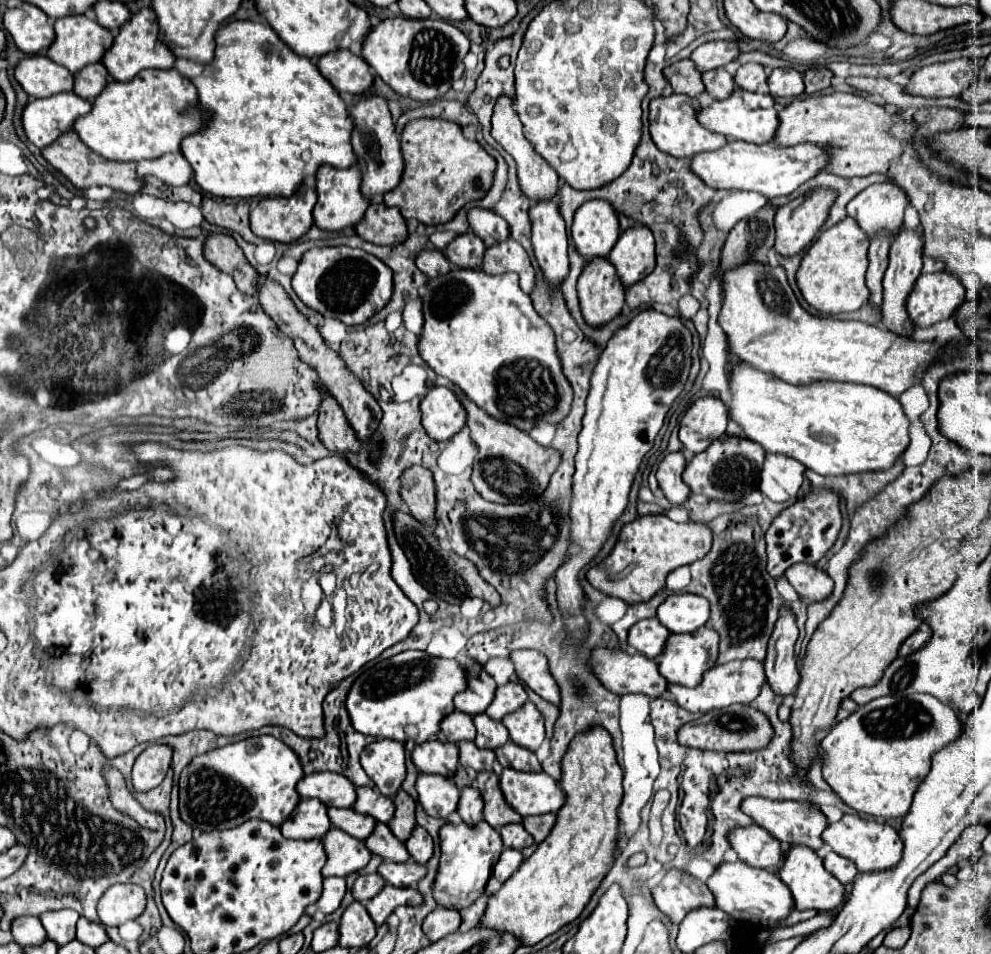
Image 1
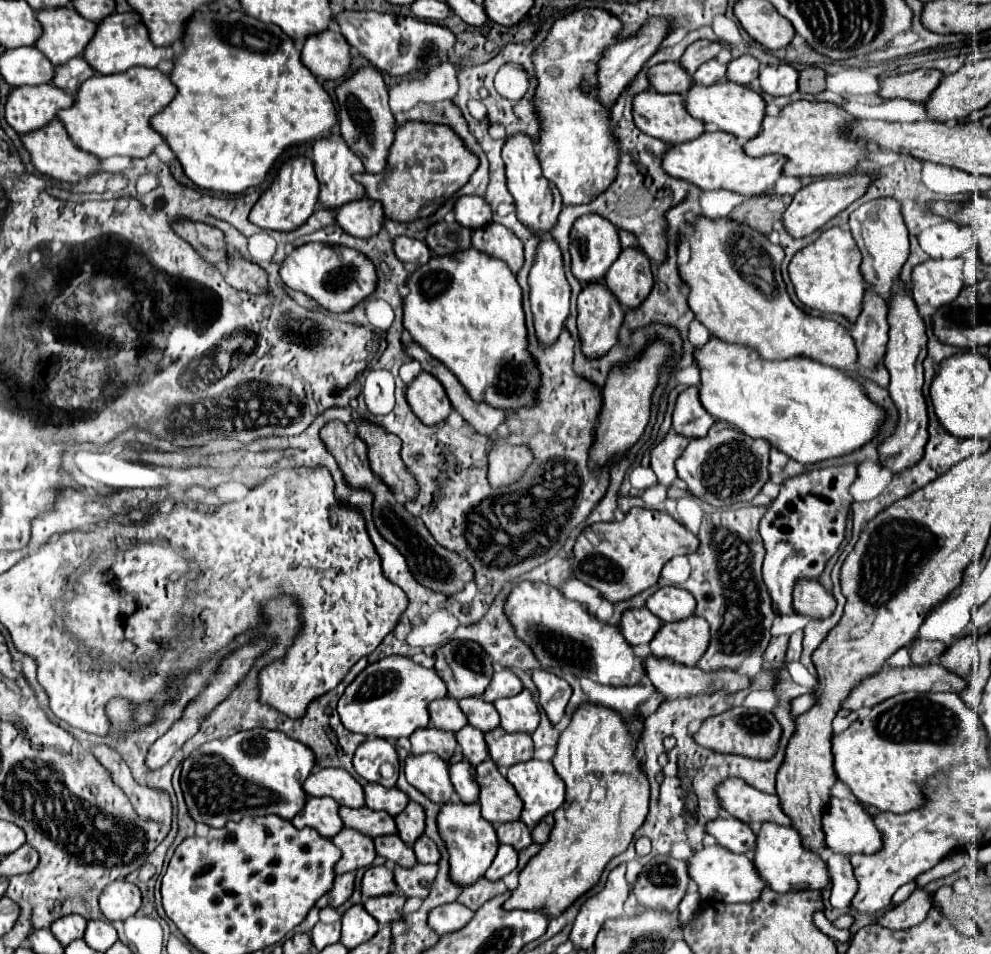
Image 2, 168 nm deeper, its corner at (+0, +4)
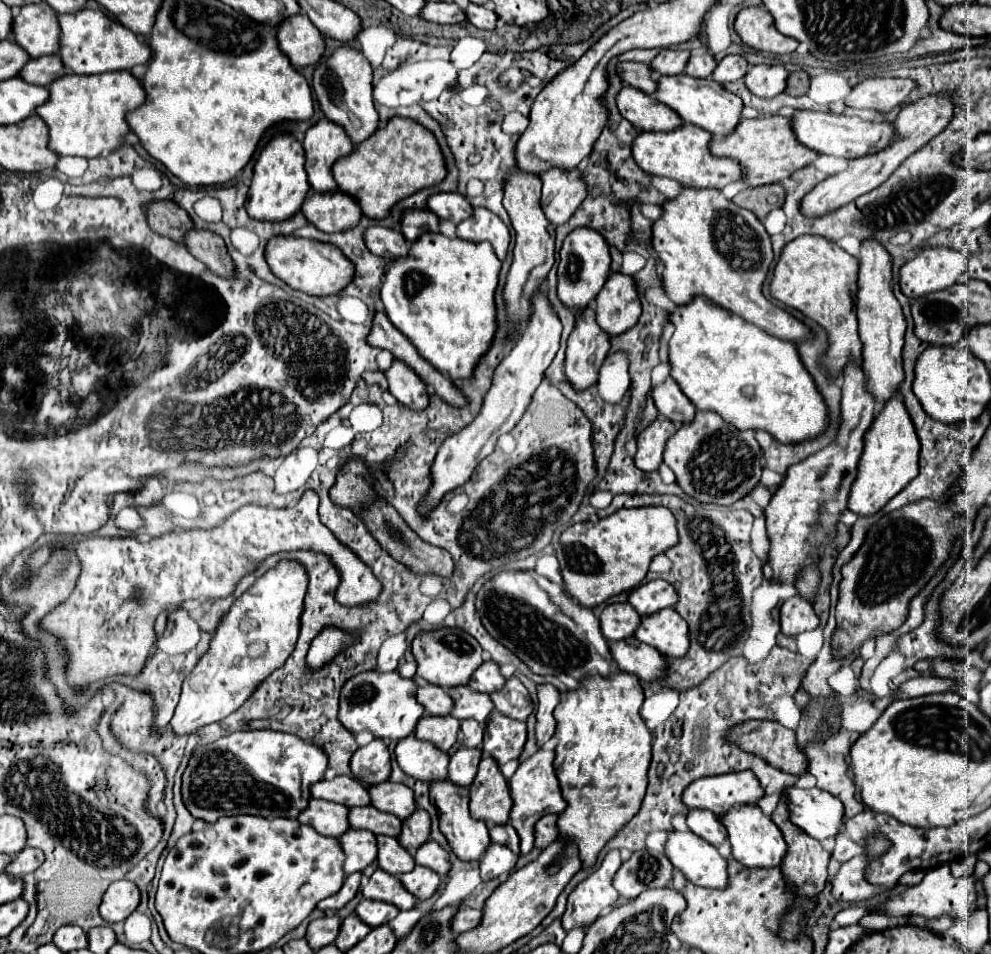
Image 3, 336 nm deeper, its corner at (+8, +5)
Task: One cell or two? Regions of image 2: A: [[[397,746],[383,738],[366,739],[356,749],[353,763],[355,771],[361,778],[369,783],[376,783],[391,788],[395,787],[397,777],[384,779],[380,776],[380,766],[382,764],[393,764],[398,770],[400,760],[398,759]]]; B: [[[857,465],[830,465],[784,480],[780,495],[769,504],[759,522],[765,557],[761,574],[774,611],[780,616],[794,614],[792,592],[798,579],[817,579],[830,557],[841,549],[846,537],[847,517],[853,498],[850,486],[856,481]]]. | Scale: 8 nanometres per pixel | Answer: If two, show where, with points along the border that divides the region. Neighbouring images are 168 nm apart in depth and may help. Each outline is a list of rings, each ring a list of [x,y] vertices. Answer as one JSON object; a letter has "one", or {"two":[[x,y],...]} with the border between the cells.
{"A":"one","B":"one"}

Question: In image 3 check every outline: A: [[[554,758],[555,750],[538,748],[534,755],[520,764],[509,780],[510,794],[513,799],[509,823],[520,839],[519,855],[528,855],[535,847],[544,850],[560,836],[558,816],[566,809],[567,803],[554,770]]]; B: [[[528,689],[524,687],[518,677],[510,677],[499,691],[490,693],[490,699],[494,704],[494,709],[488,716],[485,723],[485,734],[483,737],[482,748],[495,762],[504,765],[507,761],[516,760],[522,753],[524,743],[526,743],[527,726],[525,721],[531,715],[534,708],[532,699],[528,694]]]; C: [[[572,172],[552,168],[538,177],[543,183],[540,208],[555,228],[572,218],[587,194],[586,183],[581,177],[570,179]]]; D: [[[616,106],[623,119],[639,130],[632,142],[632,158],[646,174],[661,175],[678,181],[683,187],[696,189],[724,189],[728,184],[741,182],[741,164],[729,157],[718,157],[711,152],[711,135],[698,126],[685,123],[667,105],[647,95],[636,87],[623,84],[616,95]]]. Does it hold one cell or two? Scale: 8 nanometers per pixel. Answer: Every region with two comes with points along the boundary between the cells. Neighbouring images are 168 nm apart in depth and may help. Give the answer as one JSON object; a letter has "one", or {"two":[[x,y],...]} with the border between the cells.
{"A":{"two":[[558,814],[546,814],[535,823],[535,846]]},"B":{"two":[[495,708],[507,716],[524,722]]},"C":"one","D":{"two":[[683,122],[669,131],[642,130],[639,132]]}}

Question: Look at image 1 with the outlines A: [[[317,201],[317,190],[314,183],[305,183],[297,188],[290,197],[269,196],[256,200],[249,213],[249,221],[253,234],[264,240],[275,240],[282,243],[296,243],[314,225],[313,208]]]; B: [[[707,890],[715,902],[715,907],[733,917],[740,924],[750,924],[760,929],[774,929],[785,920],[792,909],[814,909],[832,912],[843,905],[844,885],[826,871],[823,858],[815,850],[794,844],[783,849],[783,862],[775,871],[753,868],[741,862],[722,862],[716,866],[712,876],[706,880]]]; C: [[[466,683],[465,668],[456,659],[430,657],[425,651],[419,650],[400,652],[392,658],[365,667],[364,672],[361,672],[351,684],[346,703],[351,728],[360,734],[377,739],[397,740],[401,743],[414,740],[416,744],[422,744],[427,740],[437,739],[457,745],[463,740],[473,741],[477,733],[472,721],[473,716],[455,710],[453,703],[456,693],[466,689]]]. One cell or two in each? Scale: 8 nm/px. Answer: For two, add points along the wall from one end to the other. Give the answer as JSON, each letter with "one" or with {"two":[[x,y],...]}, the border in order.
{"A":"one","B":{"two":[[775,871],[774,873],[789,890],[794,907]]},"C":{"two":[[454,708],[439,722],[437,738]]}}

